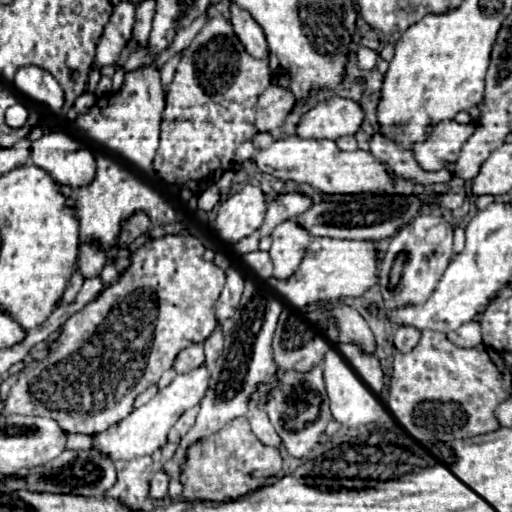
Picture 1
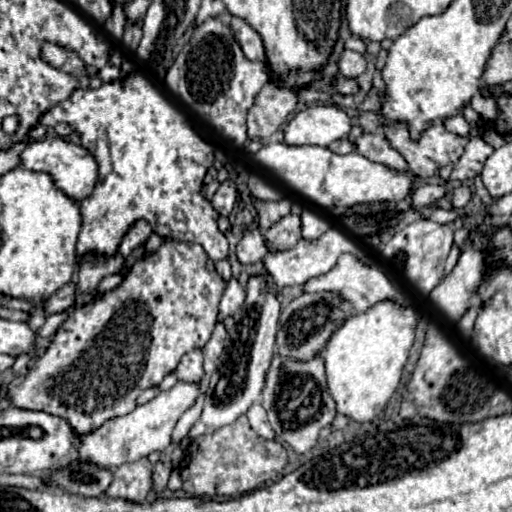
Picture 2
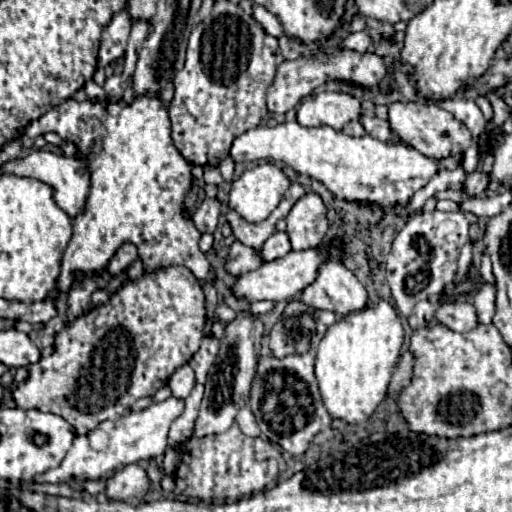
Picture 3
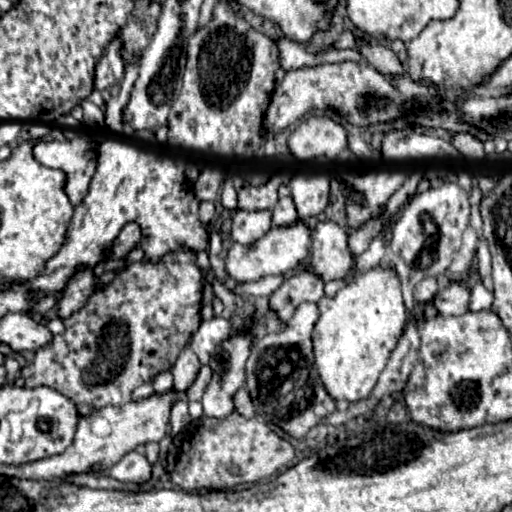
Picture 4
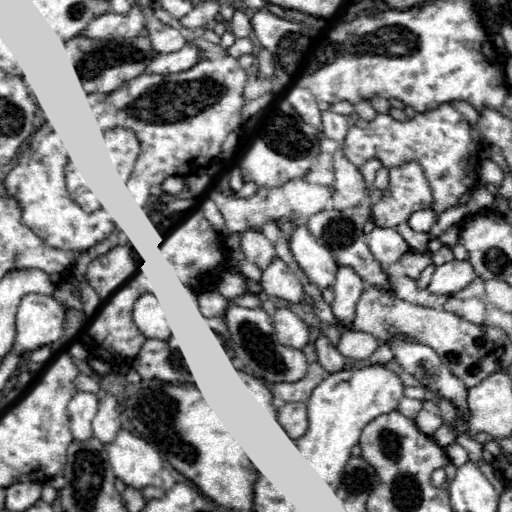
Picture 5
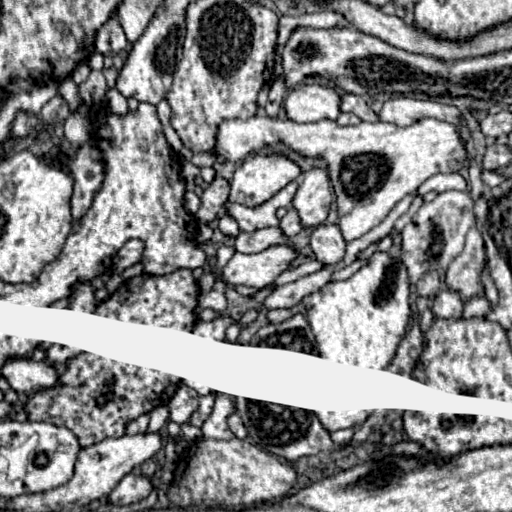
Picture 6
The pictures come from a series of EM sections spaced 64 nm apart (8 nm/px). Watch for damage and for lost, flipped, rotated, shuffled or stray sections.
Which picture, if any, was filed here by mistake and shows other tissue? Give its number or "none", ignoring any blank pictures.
5

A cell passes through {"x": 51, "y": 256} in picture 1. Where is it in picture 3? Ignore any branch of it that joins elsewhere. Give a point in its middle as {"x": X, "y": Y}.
{"x": 9, "y": 238}

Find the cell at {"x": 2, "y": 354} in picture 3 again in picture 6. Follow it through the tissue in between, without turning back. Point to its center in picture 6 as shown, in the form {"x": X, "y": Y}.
{"x": 25, "y": 375}

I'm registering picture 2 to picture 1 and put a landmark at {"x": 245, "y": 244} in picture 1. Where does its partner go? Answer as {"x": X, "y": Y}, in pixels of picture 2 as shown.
{"x": 278, "y": 206}

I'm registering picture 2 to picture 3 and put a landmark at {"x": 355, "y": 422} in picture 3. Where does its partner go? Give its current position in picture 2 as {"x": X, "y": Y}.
{"x": 364, "y": 412}

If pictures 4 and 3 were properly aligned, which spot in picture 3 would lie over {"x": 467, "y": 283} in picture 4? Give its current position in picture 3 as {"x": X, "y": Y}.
{"x": 466, "y": 300}

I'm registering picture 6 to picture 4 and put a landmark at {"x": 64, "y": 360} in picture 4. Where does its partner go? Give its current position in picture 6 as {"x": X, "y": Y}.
{"x": 60, "y": 397}

